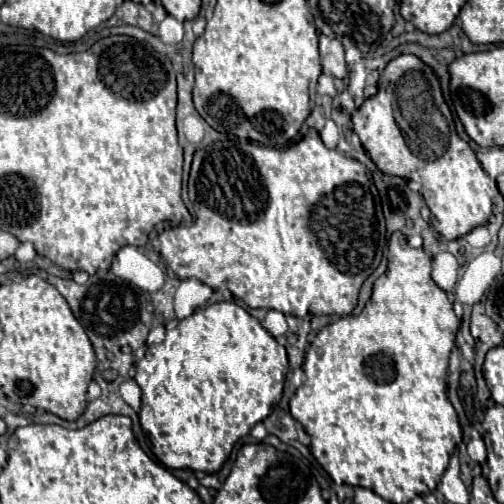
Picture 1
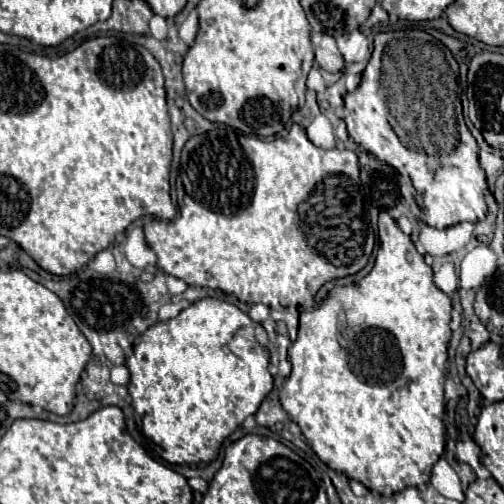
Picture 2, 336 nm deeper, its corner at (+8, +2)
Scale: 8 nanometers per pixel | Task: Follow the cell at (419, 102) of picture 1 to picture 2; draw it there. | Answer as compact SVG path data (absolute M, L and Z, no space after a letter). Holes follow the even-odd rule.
M426 31L378 33L374 37L372 57L362 73L362 83L344 97L348 135L356 145L382 159L398 174L409 175L412 183L418 185L414 189L422 221L436 229L462 221L482 221L488 211L484 201L486 175L478 165L478 145L466 129L456 81L456 59ZM386 103L394 129L388 123Z

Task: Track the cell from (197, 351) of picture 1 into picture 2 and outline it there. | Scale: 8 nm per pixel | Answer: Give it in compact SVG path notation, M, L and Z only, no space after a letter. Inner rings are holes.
M212 297L192 303L174 319L158 321L148 327L140 335L140 343L134 345L134 354L126 360L130 372L128 392L132 405L136 405L134 415L142 427L145 448L168 464L197 465L214 461L220 451L218 445L230 437L248 415L254 415L272 391L266 343L266 331L254 323L248 313Z

